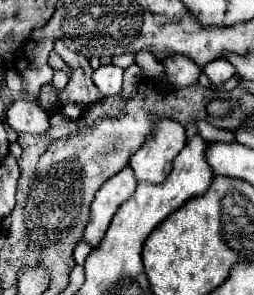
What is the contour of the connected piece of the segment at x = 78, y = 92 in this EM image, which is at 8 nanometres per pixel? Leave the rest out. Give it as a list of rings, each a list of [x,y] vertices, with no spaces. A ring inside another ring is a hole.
[[[57,47],[57,53],[63,57],[63,61],[73,69],[73,75],[71,75],[71,81],[67,83],[65,91],[61,93],[59,101],[61,105],[67,105],[67,103],[77,103],[81,105],[81,111],[89,111],[91,105],[99,103],[101,99],[105,99],[99,89],[93,85],[91,81],[91,65],[89,65],[89,59],[79,55],[79,53],[73,53],[69,51],[67,47]]]

